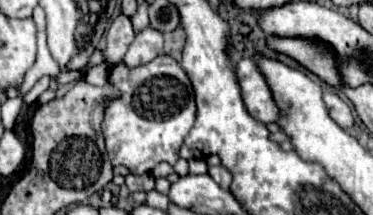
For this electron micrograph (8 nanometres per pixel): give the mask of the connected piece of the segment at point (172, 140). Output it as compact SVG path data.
M158 55L154 61L134 69L118 63L110 69L108 83L120 91L120 97L108 101L102 121L112 165L124 165L132 175L152 173L162 161L174 165L180 159L180 145L196 119L194 91L180 63L170 55Z

